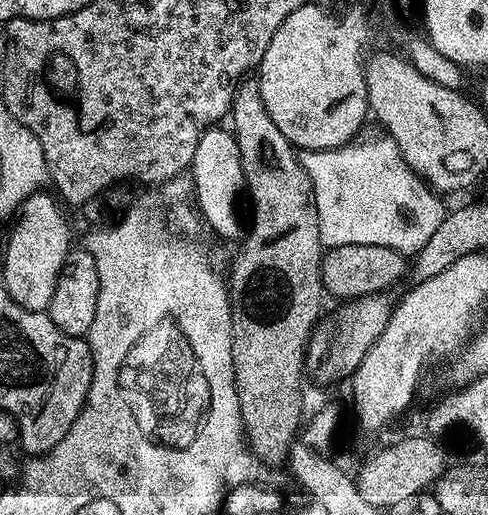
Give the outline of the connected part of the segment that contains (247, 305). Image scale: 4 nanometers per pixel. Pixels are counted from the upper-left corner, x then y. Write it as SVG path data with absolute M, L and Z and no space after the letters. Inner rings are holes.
M245 77L236 90L230 111L230 129L242 156L246 198L252 201L252 223L249 226L247 223L246 233L239 243L240 251L232 262L232 271L226 274L232 303L232 363L240 424L247 449L252 451L257 463L283 467L306 418L304 394L300 391L304 353L308 350L312 329L320 318L320 301L326 298L320 278L322 247L316 199L312 196L312 181L300 163L296 147L282 136L282 128L270 120L270 112L266 112L260 84L255 77Z

